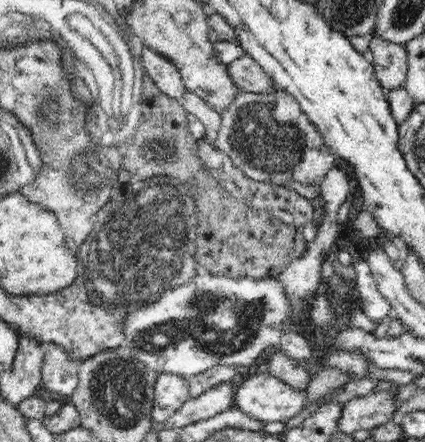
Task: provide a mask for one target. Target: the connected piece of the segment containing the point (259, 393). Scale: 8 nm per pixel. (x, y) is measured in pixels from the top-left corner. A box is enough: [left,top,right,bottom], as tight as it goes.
[233,371,305,425]

